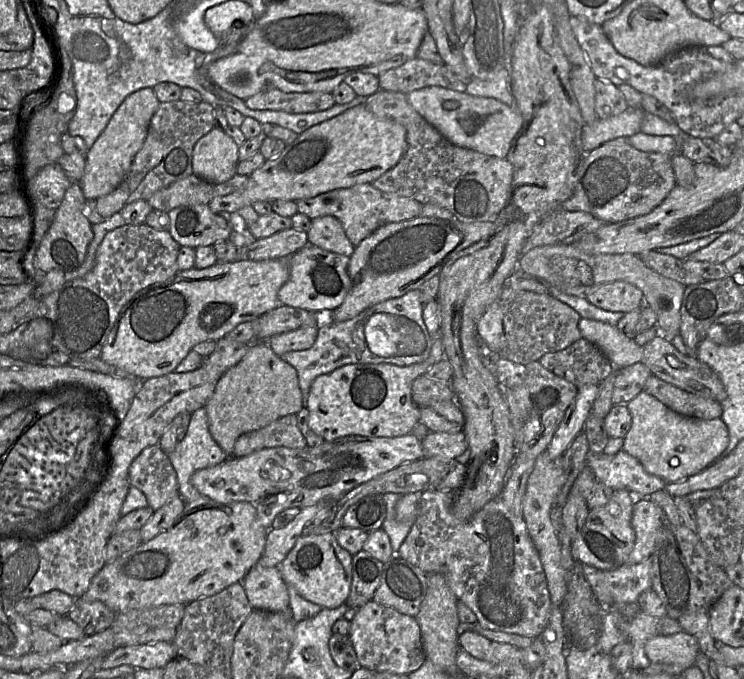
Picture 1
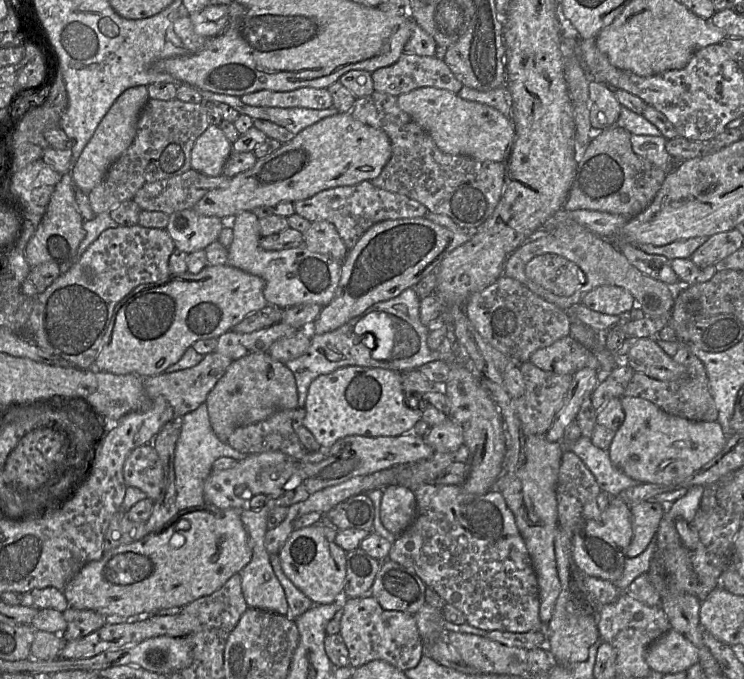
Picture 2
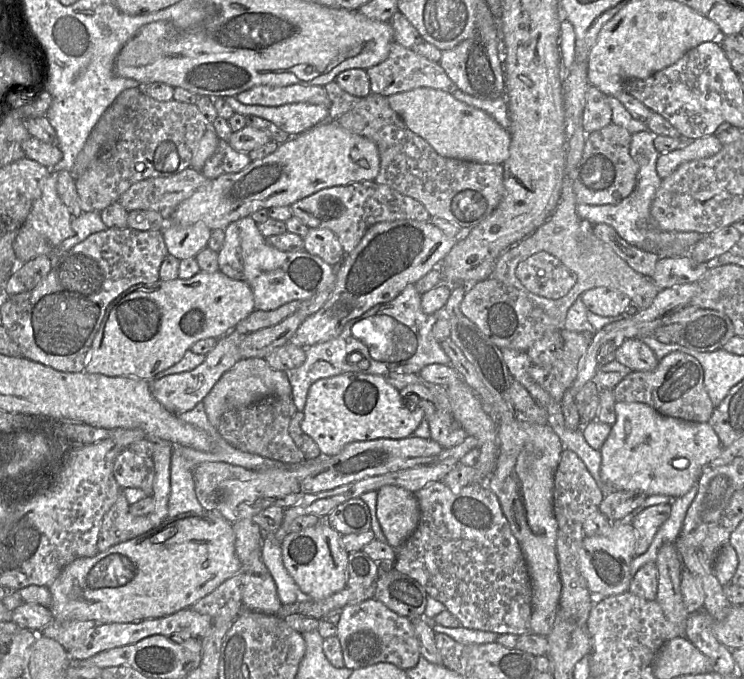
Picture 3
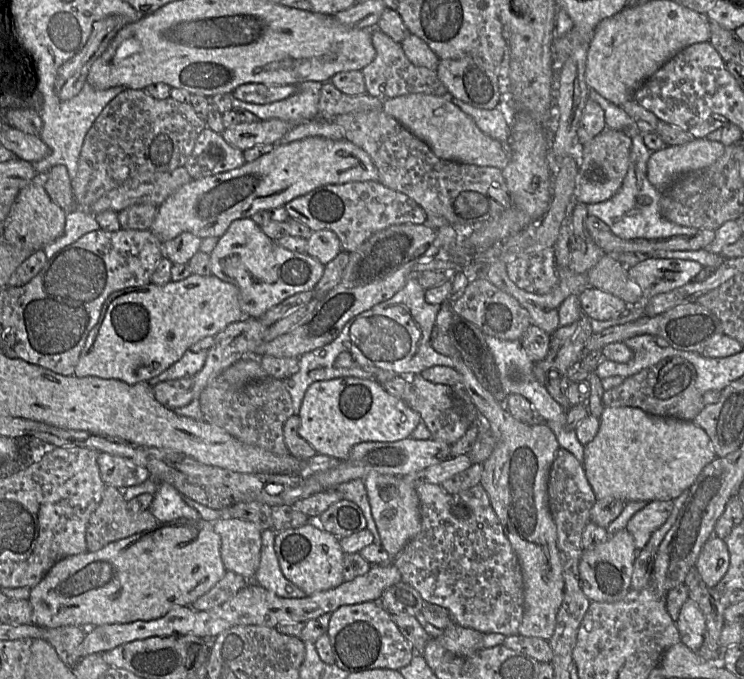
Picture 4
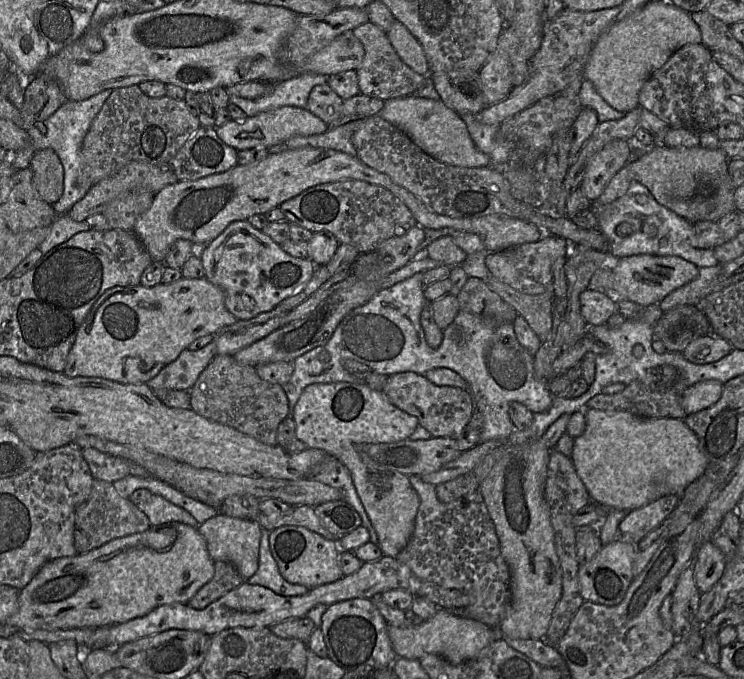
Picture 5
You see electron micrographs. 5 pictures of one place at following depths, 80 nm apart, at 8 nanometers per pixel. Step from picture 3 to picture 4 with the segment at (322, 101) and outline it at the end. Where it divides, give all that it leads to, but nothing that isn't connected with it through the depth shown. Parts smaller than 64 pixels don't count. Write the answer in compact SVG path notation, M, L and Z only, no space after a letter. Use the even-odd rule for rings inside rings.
M247 83L238 86L231 94L238 100L253 104L268 104L288 98L296 93L297 85Z

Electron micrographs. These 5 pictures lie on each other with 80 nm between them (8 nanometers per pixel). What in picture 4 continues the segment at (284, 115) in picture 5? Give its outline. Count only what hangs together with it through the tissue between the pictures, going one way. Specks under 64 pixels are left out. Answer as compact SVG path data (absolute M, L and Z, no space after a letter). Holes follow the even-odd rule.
M274 118L249 123L239 122L225 128L221 136L230 146L244 151L257 145L274 144L292 128L291 124Z

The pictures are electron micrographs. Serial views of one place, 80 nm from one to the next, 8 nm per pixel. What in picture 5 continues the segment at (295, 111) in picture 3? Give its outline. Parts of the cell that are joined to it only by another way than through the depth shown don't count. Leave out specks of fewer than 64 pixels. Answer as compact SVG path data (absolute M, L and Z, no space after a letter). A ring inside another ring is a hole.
M303 72L291 79L274 83L272 91L257 99L229 96L229 102L242 109L248 117L284 106L305 108L311 90L328 83L329 76Z

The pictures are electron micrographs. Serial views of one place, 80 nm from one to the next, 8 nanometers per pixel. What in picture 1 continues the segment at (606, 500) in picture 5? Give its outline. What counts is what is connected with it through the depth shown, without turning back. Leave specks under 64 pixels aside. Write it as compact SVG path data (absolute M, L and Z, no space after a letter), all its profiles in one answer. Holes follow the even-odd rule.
M645 391L628 401L626 406L632 423L623 438L622 450L638 459L647 473L666 482L696 475L728 446L728 429L721 417L703 420L681 415Z

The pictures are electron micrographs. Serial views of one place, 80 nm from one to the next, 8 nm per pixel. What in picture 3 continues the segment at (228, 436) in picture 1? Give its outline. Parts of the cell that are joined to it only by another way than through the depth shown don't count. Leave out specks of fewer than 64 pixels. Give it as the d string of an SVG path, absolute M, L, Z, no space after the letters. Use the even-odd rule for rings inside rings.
M244 358L225 372L203 399L207 418L217 428L224 412L250 406L269 396L291 396L292 387L286 372L272 369L265 358Z

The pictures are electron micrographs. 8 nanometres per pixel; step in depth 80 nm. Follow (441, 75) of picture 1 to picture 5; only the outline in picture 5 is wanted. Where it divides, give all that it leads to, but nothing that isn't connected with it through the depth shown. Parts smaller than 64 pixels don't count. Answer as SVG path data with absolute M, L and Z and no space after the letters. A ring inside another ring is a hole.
M367 22L352 30L353 35L363 44L365 54L356 70L360 94L383 101L414 95L425 83L427 76L416 73L398 56L387 38L386 32Z

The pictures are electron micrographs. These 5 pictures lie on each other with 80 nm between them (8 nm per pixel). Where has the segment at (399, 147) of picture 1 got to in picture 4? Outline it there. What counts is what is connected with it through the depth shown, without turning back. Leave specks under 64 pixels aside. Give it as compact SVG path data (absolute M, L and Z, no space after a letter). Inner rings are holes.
M319 136L308 137L275 147L270 153L239 168L192 180L170 195L157 209L156 217L149 230L161 243L172 240L183 232L190 232L199 238L220 238L229 225L242 218L251 218L261 210L284 207L293 199L305 195L321 186L344 184L355 181L377 181L379 173L369 155L347 139L330 140Z

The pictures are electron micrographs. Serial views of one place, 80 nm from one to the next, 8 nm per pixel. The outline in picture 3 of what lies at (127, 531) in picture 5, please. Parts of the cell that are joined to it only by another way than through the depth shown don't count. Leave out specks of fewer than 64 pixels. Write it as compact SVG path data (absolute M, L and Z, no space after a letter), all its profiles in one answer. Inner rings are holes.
M121 492L114 505L103 517L97 541L99 552L141 536L155 527L149 516L134 516L130 513L129 507Z

